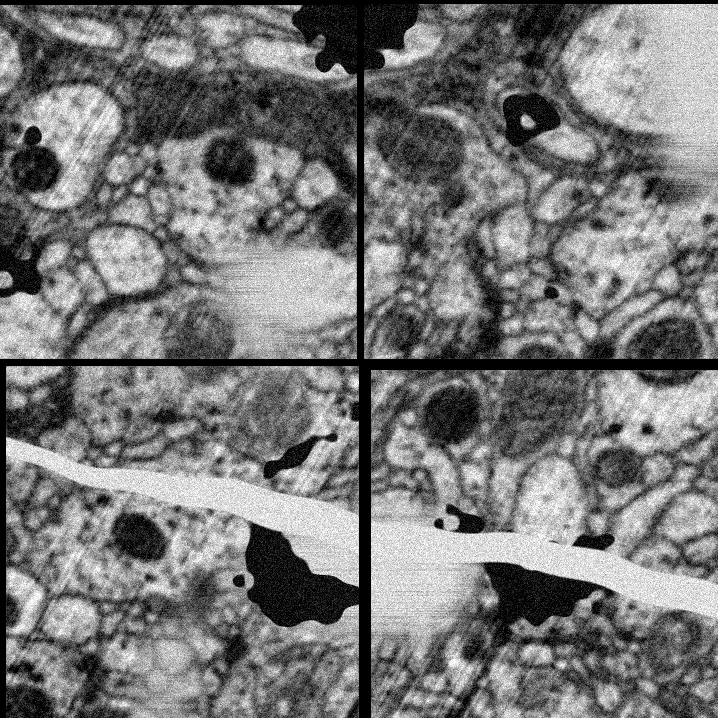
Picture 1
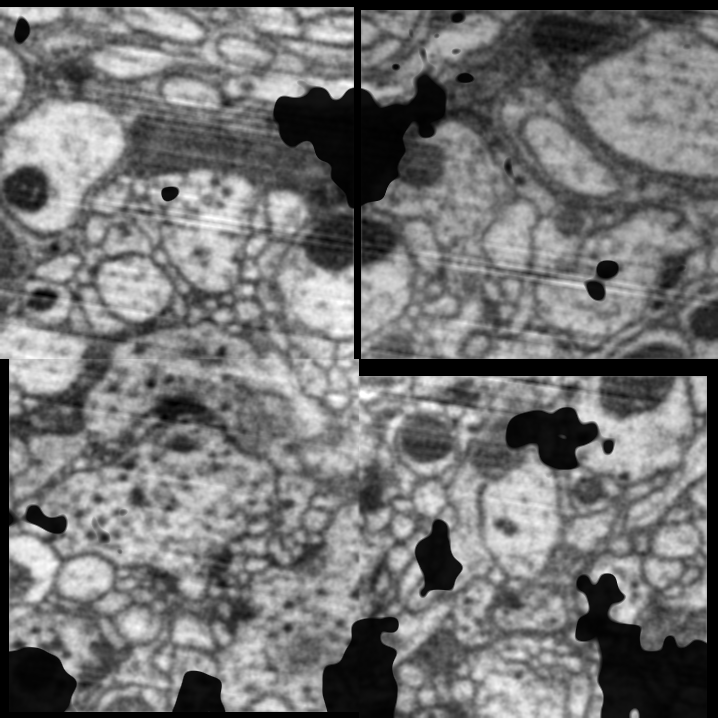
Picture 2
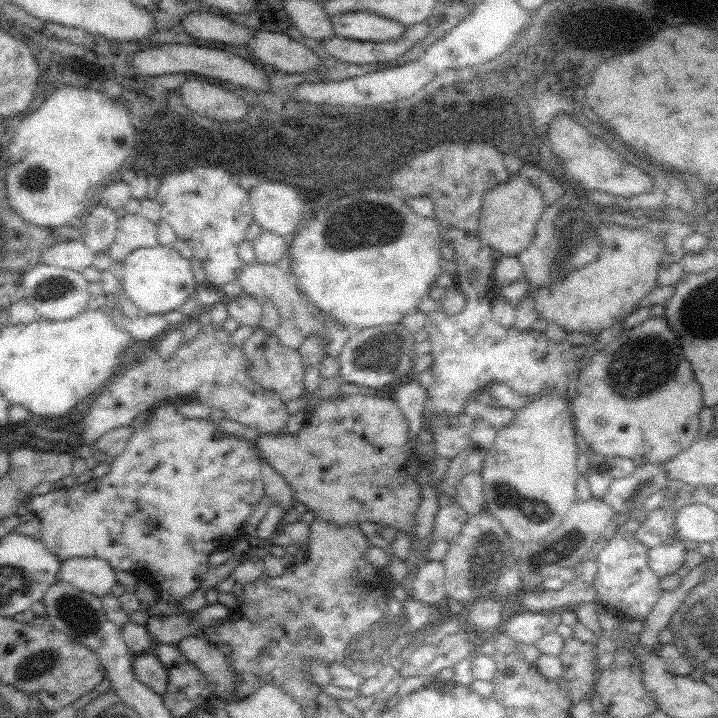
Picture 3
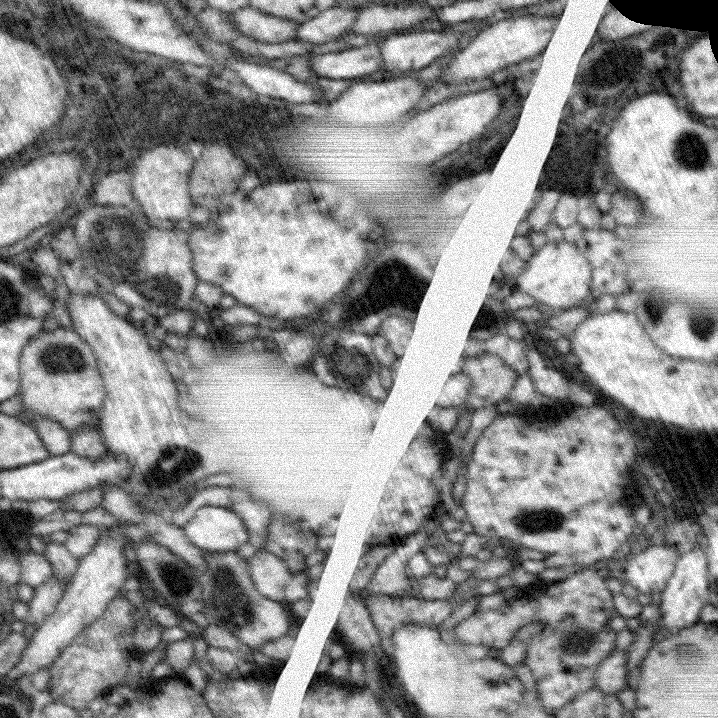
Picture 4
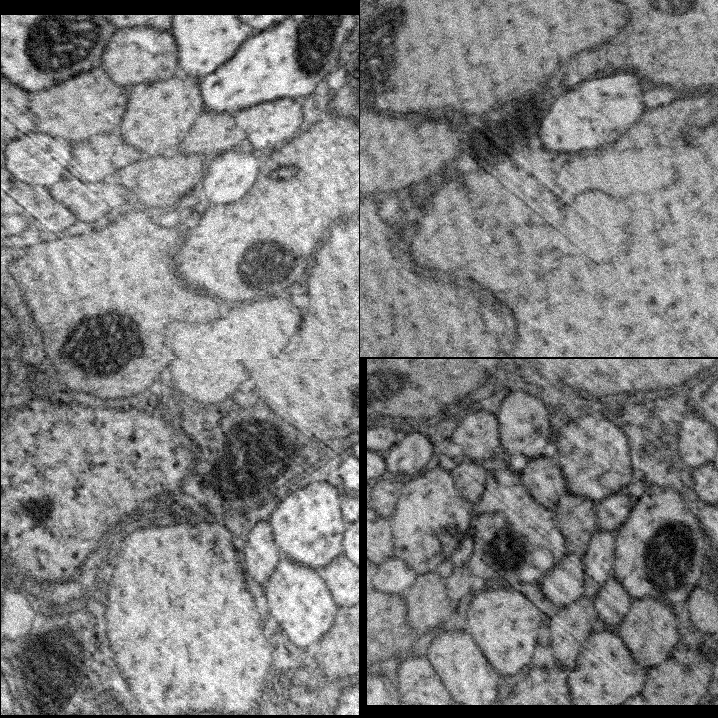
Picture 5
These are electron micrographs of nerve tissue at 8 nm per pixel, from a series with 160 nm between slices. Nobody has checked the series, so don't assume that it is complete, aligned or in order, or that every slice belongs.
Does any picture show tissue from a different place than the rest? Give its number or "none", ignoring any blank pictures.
5

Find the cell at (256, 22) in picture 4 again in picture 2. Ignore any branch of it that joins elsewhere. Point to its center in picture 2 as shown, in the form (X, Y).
(329, 30)

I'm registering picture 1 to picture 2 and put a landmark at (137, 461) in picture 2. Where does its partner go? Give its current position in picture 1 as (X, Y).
(136, 463)

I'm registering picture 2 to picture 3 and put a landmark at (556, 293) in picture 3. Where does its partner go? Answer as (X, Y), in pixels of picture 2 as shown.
(558, 303)

